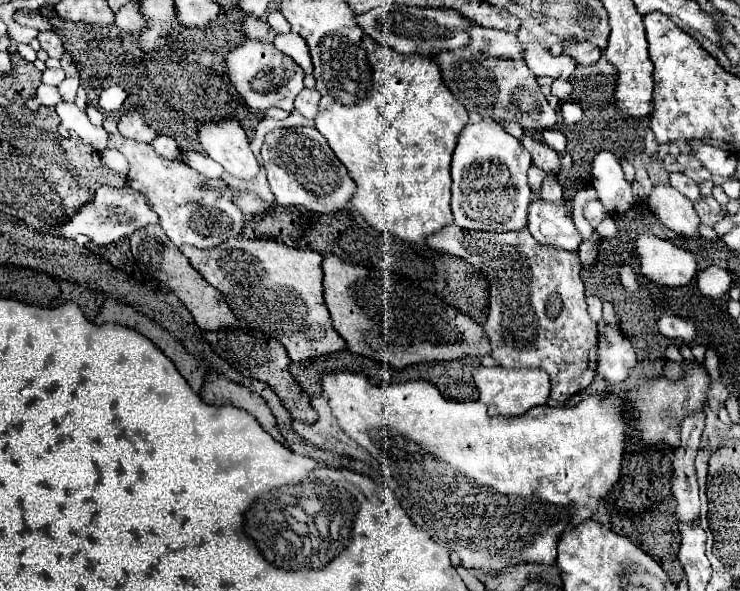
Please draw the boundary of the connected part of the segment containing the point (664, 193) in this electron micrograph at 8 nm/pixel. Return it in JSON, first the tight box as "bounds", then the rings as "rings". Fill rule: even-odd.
{"bounds":[647,186,699,238],"rings":[[[653,186],[653,190],[647,194],[647,206],[669,230],[697,238],[699,216],[693,210],[693,202],[673,186]]]}

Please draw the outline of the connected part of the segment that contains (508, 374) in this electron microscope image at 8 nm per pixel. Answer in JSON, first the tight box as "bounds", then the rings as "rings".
{"bounds":[473,366,551,416],"rings":[[[479,366],[477,372],[473,374],[473,380],[479,390],[479,400],[487,404],[491,416],[519,416],[533,406],[547,404],[551,392],[549,376],[543,370],[525,370],[525,368],[507,370],[503,366],[495,366],[495,368]]]}

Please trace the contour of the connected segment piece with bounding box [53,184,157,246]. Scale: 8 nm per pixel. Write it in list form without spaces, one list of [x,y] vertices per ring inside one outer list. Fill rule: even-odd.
[[[103,184],[97,188],[93,200],[85,202],[67,222],[55,224],[53,232],[59,238],[75,238],[77,234],[85,234],[91,242],[105,246],[125,236],[131,236],[135,230],[155,224],[155,222],[157,222],[157,216],[155,212],[151,212],[151,208],[147,208],[147,202],[143,200],[141,194],[131,192],[129,188],[113,188],[113,186]]]

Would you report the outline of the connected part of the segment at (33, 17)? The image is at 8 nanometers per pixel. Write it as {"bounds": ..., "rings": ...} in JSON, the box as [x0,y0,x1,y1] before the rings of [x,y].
{"bounds":[13,10,51,30],"rings":[[[19,10],[15,12],[13,20],[19,22],[21,26],[29,26],[37,30],[51,30],[51,24],[47,22],[47,18],[43,18],[39,12],[33,12],[33,10]]]}

